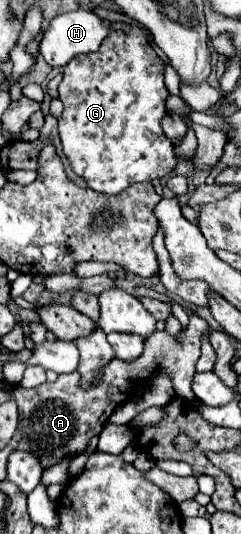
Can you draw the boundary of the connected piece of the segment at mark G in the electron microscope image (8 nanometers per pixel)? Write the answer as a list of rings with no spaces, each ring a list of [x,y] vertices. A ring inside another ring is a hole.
[[[112,22],[110,24],[110,34],[104,38],[104,42],[100,44],[100,48],[96,52],[90,52],[90,54],[80,54],[76,58],[72,58],[66,66],[64,66],[64,78],[60,82],[60,100],[64,102],[64,112],[62,116],[58,118],[58,128],[60,128],[60,138],[62,138],[62,146],[64,146],[64,154],[70,162],[70,168],[82,176],[86,180],[86,184],[96,190],[96,192],[102,192],[102,194],[120,194],[124,192],[126,188],[136,182],[152,182],[156,178],[164,178],[168,176],[174,168],[176,168],[176,156],[174,156],[174,146],[170,142],[170,138],[162,132],[162,118],[168,114],[166,112],[166,98],[170,96],[166,84],[164,84],[164,62],[156,56],[156,52],[152,50],[152,46],[148,44],[148,38],[144,34],[144,30],[134,24],[134,22]]]

